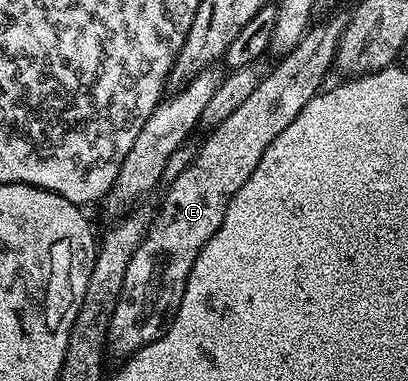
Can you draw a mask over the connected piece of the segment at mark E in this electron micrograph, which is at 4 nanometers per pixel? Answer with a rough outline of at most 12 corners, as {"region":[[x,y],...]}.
{"region":[[327,16],[210,127],[125,268],[107,352],[157,340],[265,148],[324,89]]}

